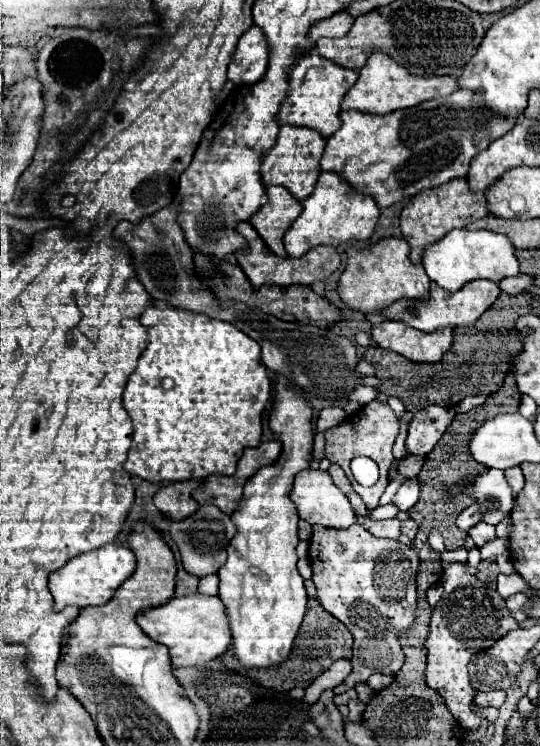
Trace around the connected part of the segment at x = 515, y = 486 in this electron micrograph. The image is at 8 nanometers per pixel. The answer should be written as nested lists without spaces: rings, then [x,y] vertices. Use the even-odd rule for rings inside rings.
[[[508,468],[504,474],[506,474],[506,480],[508,480],[512,492],[518,494],[518,492],[524,488],[524,476],[522,476],[522,470],[520,470],[520,468]]]

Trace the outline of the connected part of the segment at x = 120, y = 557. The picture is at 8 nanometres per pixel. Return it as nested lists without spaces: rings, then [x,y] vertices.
[[[110,542],[88,554],[80,554],[60,570],[48,574],[48,586],[54,596],[54,608],[64,610],[66,606],[76,606],[76,608],[102,606],[114,596],[116,588],[134,572],[134,568],[136,568],[134,552],[120,542]]]

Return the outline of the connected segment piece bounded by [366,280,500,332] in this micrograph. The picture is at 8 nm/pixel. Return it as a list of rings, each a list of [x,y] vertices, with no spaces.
[[[472,280],[464,288],[460,288],[458,292],[448,292],[448,290],[440,288],[436,282],[432,282],[428,300],[420,302],[420,300],[400,298],[376,314],[366,314],[366,318],[372,324],[384,322],[384,320],[400,320],[400,322],[406,322],[408,326],[412,326],[420,332],[436,332],[440,326],[454,328],[454,326],[462,326],[462,324],[474,324],[494,304],[494,300],[498,296],[500,296],[500,288],[492,280]]]

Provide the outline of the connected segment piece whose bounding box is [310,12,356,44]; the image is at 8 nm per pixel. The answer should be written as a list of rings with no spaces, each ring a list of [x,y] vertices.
[[[338,12],[332,18],[320,20],[310,28],[310,42],[314,44],[318,38],[326,36],[326,38],[340,38],[344,34],[348,34],[348,30],[354,24],[354,16],[350,12]]]

